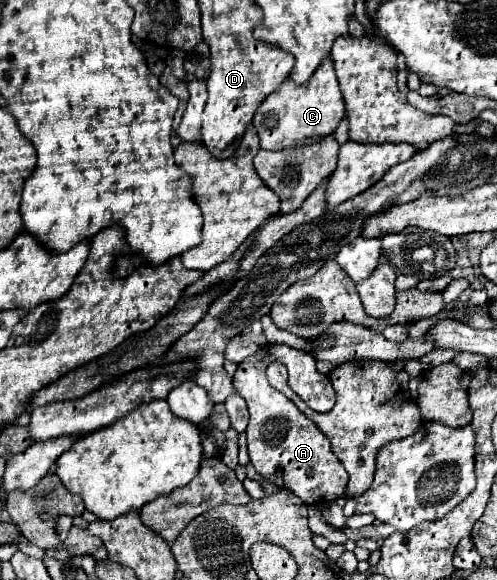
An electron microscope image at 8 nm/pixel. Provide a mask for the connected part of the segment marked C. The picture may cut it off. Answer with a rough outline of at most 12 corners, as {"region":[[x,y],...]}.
{"region":[[333,61],[259,105],[261,149],[333,135],[345,103]]}

